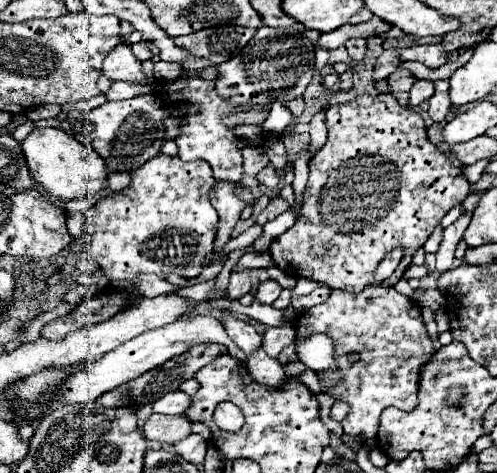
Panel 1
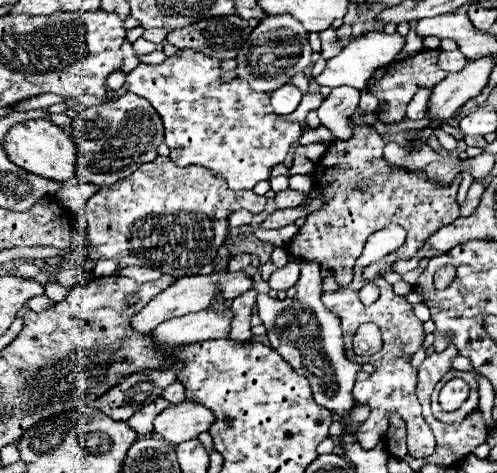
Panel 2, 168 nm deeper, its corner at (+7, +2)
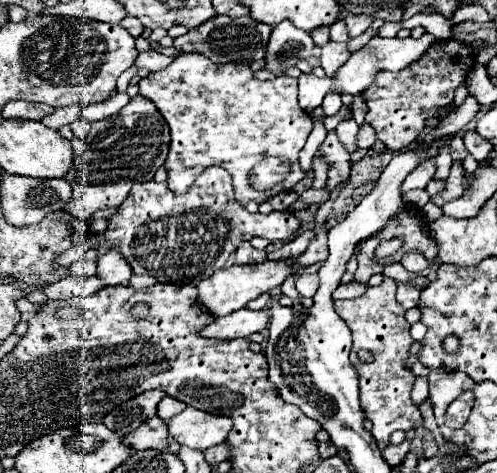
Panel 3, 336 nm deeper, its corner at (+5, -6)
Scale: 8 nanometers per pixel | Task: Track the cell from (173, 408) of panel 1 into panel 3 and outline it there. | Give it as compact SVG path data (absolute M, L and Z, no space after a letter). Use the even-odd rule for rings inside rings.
M158 416L146 420L146 424L138 426L134 432L130 432L124 438L124 444L130 446L132 450L158 450L158 452L166 452L168 450L166 422L160 420Z

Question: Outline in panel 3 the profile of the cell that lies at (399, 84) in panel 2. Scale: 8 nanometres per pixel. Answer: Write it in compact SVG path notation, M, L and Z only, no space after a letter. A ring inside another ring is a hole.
M436 40L420 60L412 62L398 74L378 72L374 82L364 90L364 100L368 106L366 124L376 130L378 140L382 140L388 150L400 152L410 146L428 118L436 118L438 110L454 100L456 88L466 80L474 68L472 46L456 40ZM428 68L428 70L426 70ZM384 98L384 102L380 100Z

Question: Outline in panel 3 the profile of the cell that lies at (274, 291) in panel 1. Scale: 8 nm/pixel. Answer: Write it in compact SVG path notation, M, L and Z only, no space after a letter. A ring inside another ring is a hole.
M316 274L296 276L296 290L300 292L300 296L314 296L314 292L318 290L318 276Z

